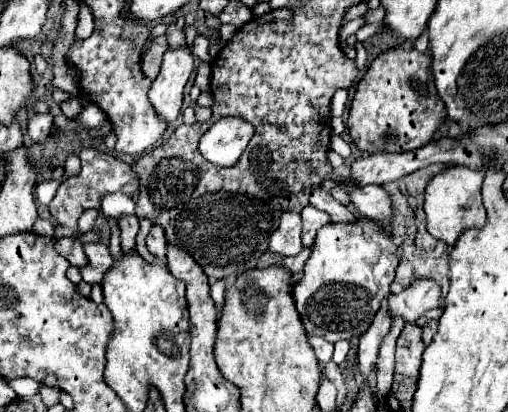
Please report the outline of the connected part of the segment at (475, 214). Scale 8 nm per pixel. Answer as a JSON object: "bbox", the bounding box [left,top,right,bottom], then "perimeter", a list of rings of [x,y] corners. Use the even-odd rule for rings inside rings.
{"bbox":[425,167,485,245],"perimeter":[[[447,167],[437,173],[425,189],[425,215],[427,215],[427,231],[443,239],[447,245],[455,245],[459,235],[469,227],[485,225],[485,207],[481,203],[481,183],[485,171],[475,171],[469,167]]]}

